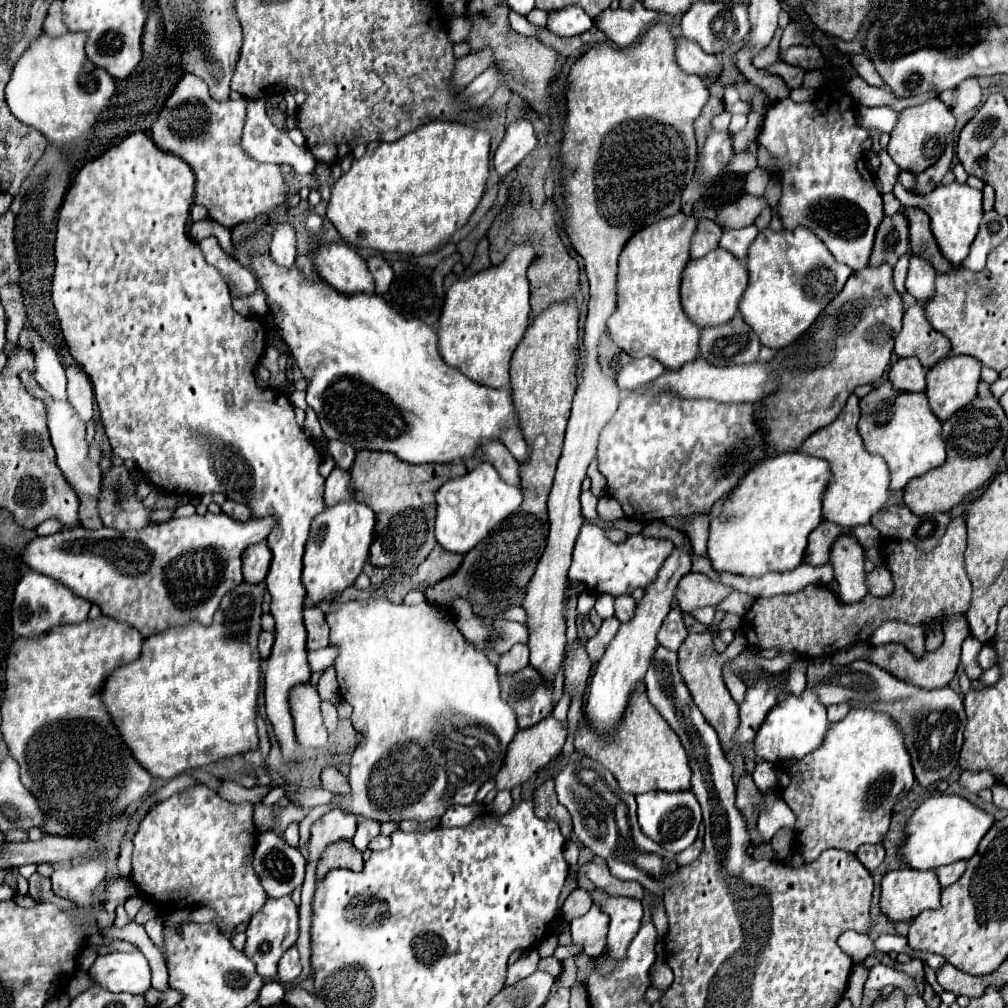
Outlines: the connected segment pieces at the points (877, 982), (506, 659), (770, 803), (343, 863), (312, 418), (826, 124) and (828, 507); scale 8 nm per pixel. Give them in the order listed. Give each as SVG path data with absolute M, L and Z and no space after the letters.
M876 965L870 969L870 977L864 985L864 993L870 991L870 989L884 989L884 987L900 987L900 989L906 989L908 993L914 993L914 983L910 981L910 975L908 973L902 973L902 971L896 971L892 967L886 967L886 965Z
M516 644L506 655L500 657L500 665L498 665L498 673L500 675L508 675L514 673L516 669L524 669L529 665L529 648L525 644Z
M766 793L764 811L760 813L756 827L762 841L770 841L778 829L792 825L794 825L794 813L790 811L790 807L776 793Z
M336 841L334 845L328 845L322 853L322 859L318 861L316 869L316 881L324 879L324 875L330 869L350 869L360 871L364 867L362 853L352 845L352 841Z
M308 407L306 409L306 423L304 423L304 433L310 439L322 439L322 429L320 429L320 421L316 417L316 413Z
M840 87L820 89L816 99L806 103L794 103L790 97L774 101L764 115L764 123L758 135L758 145L768 151L772 165L776 165L780 173L782 197L778 203L778 215L784 229L796 229L798 225L810 229L818 239L822 239L828 251L840 263L852 267L852 271L860 271L868 265L876 229L884 219L882 195L876 189L874 173L868 169L862 155L864 139L868 139L868 129L862 129L856 123L856 103L852 109L852 97Z
M850 395L846 401L846 407L836 417L836 421L832 425L826 425L826 427L814 431L804 441L804 445L798 449L800 453L814 455L814 457L826 459L830 463L832 479L822 495L822 517L840 527L846 527L846 529L854 529L858 525L868 525L870 517L876 511L880 511L882 507L886 507L886 501L890 495L890 489L888 489L890 471L886 469L884 459L868 453L856 431L856 423L860 419L858 401L860 399L856 395Z

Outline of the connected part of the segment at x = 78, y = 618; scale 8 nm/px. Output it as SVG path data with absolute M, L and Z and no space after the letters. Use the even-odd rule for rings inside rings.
M28 571L26 577L20 579L14 601L12 601L12 629L18 637L38 637L50 631L54 625L62 623L82 623L88 619L90 601L74 595L66 585L40 575L36 571Z

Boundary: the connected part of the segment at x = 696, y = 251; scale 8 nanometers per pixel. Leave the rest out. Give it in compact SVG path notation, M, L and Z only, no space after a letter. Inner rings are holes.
M710 219L698 221L696 233L690 243L690 257L694 259L694 257L702 257L702 255L710 253L714 247L718 247L720 237L722 237L722 229L714 221L710 221Z

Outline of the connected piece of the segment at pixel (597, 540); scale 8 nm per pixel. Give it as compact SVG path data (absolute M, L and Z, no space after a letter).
M584 523L580 529L580 535L576 539L574 555L572 555L572 565L568 571L570 581L578 579L582 581L590 593L600 595L600 593L610 593L614 597L622 593L632 593L634 589L650 585L666 561L666 557L672 553L672 541L666 539L654 539L654 537L644 537L642 533L638 535L628 535L626 541L622 543L612 543L606 533L602 531L600 525L596 523Z

